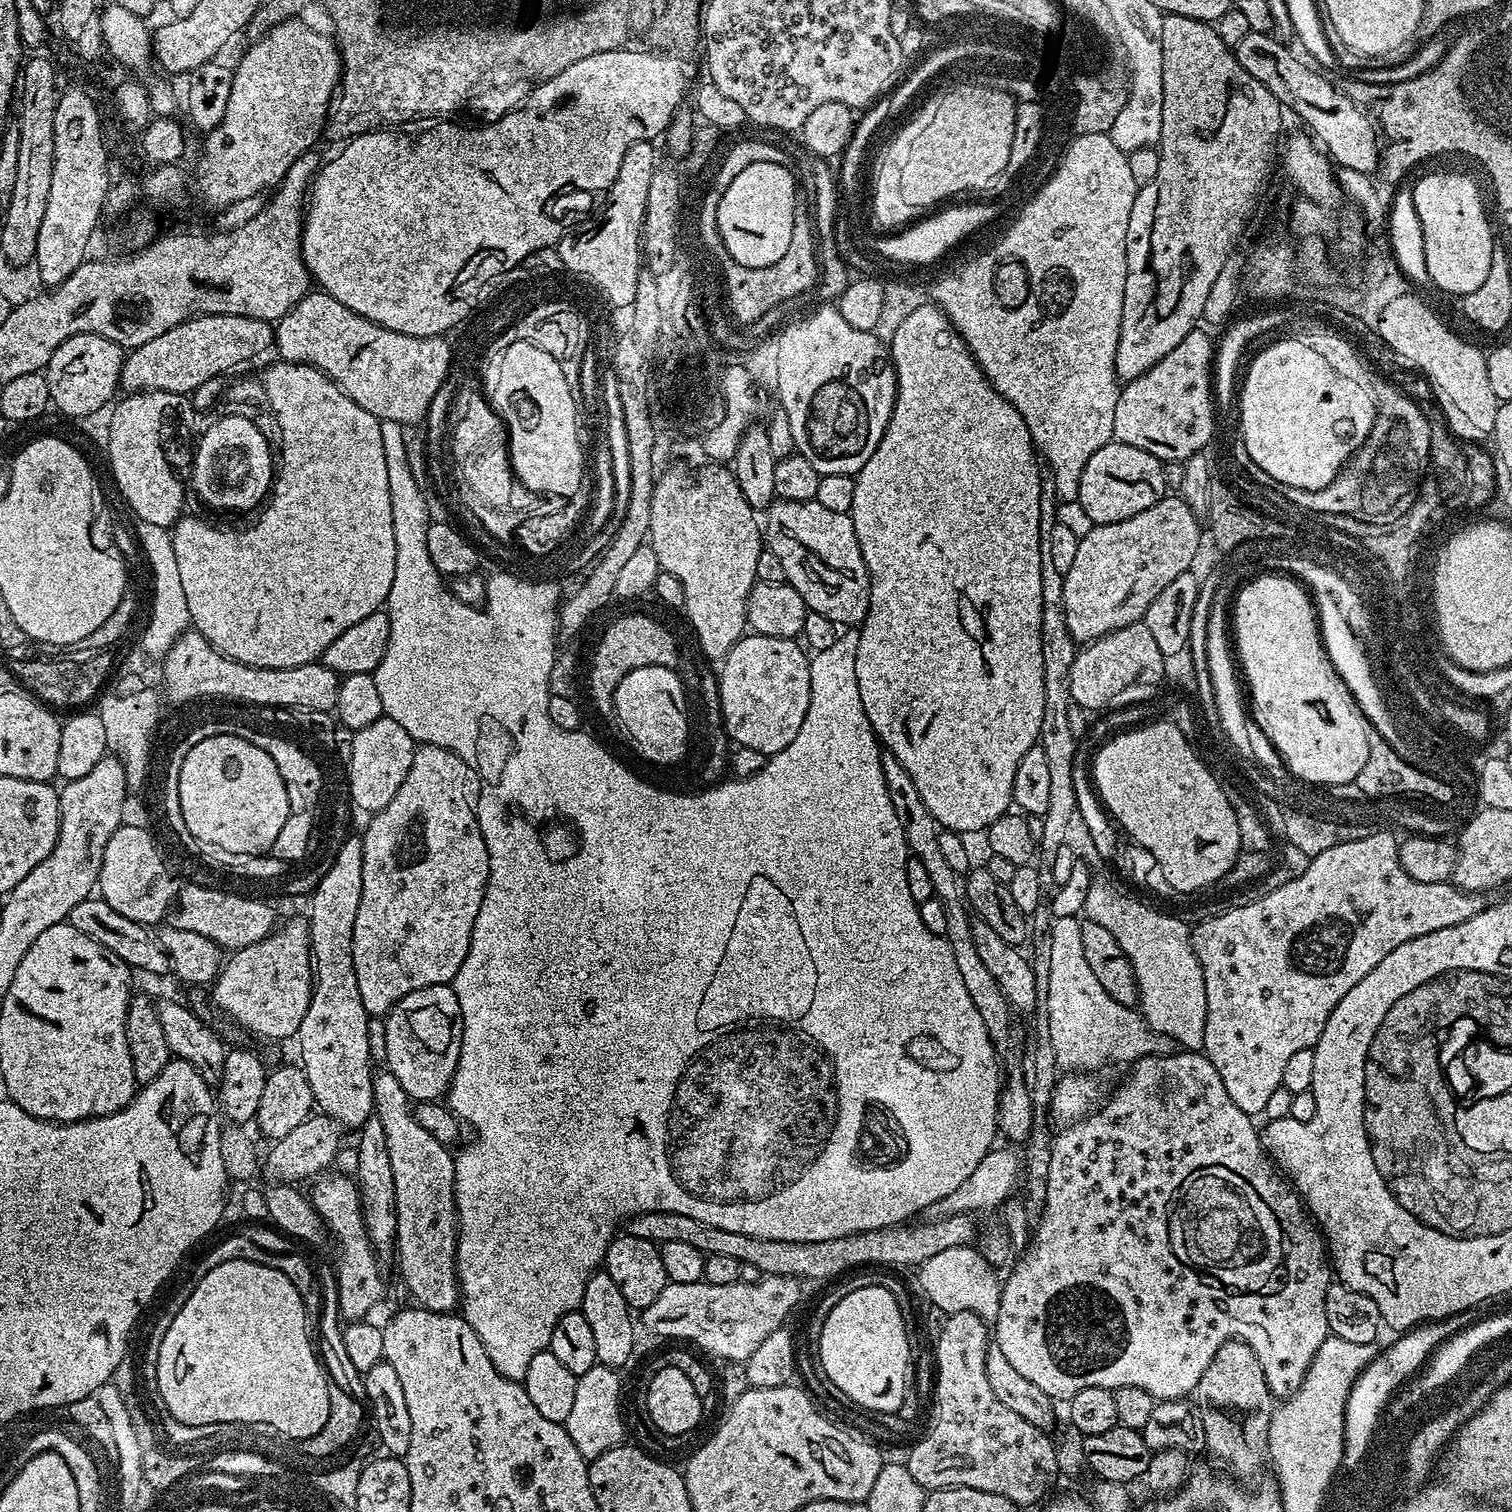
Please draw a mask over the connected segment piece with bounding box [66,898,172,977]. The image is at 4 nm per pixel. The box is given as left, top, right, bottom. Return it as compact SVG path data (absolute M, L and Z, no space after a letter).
M89 898L70 910L66 922L78 930L78 934L86 934L94 942L98 942L107 952L113 952L129 969L141 968L152 976L168 976L172 970L172 963L164 947L160 945L159 935L149 925L139 924L126 914L118 914L114 906L110 906L102 898Z

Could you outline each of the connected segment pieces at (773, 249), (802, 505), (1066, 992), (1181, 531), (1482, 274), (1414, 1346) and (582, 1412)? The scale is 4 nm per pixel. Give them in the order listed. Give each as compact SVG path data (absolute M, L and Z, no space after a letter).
M780 164L752 165L726 188L716 222L722 242L735 262L770 262L788 245L790 196L794 191L790 172Z
M775 499L766 509L768 515L768 528L782 530L783 534L788 534L796 538L802 546L816 555L834 570L844 574L858 574L861 582L858 595L850 601L839 601L837 603L817 603L810 604L811 611L822 614L822 618L830 618L830 622L837 626L859 626L864 623L868 613L868 587L870 578L868 577L868 567L862 558L862 546L858 544L858 534L854 532L854 522L847 512L838 510L826 510L822 502L816 499L806 502L794 502L793 500Z
M1058 916L1050 930L1049 1022L1050 1039L1054 1044L1056 1063L1069 1073L1088 1074L1100 1070L1111 1060L1135 1062L1157 1051L1157 1033L1145 1022L1135 1007L1120 1005L1102 988L1097 975L1090 970L1082 948L1082 923L1075 916Z
M1172 494L1122 522L1097 524L1080 536L1073 565L1063 580L1066 624L1077 645L1087 646L1114 630L1143 621L1150 602L1178 574L1193 567L1200 548L1196 520L1192 507Z
M1443 170L1422 177L1414 184L1412 194L1422 224L1426 270L1431 283L1444 292L1453 292L1456 298L1478 290L1486 282L1486 274L1490 274L1492 257L1488 254L1488 228L1484 228L1484 216L1480 216L1472 184L1459 180L1450 170Z
M1429 1321L1427 1324L1416 1325L1401 1333L1388 1348L1387 1346L1368 1364L1366 1370L1351 1388L1346 1402L1343 1422L1343 1462L1341 1467L1347 1471L1357 1468L1362 1455L1365 1454L1372 1438L1374 1439L1379 1416L1384 1407L1402 1385L1414 1376L1427 1361L1429 1355L1430 1334L1447 1333L1447 1325L1443 1321Z
M597 1366L578 1377L574 1390L574 1406L570 1418L564 1420L564 1429L574 1438L578 1454L591 1462L606 1450L619 1448L624 1440L624 1416L620 1413L620 1375L615 1368Z

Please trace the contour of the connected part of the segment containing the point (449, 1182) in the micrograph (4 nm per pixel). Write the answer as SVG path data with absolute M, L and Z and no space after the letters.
M436 1141L436 1148L440 1152L432 1152L428 1164L412 1164L412 1168L396 1168L396 1164L390 1164L396 1208L394 1257L400 1264L444 1268L444 1272L411 1272L404 1268L400 1276L419 1307L431 1312L452 1312L460 1304L460 1282L456 1278L456 1165L453 1153L446 1146Z

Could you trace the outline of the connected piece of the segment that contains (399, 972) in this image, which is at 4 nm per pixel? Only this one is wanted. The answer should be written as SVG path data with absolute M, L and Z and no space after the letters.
M421 744L414 754L414 762L410 762L410 774L406 774L406 782L398 786L398 794L390 798L390 806L371 817L368 829L362 832L364 845L362 846L362 902L358 902L358 918L354 918L354 938L352 939L352 953L354 954L354 974L358 978L358 994L362 994L362 1006L369 1017L383 1018L388 1011L406 994L414 990L422 990L426 986L451 984L458 974L462 962L468 953L470 938L474 930L474 922L478 918L478 910L482 906L484 891L488 885L488 851L486 842L480 833L476 821L475 807L466 797L460 796L460 768L462 761L455 752L445 748L436 748L432 744Z

